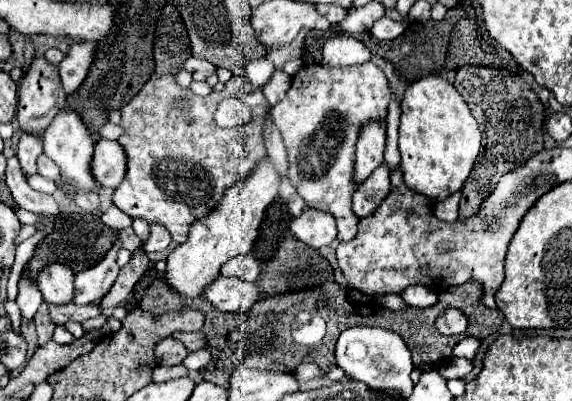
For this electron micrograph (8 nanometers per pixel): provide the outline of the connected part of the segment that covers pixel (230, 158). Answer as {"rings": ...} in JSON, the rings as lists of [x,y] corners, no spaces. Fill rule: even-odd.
{"rings":[[[170,75],[148,79],[138,95],[120,109],[120,127],[124,133],[118,143],[126,153],[126,177],[112,195],[114,205],[130,217],[162,223],[172,233],[172,241],[184,243],[190,223],[208,215],[220,201],[224,189],[246,177],[256,161],[266,155],[262,141],[264,105],[268,105],[268,101],[262,91],[252,89],[244,77],[232,77],[222,93],[210,93],[208,97],[196,97],[188,89],[180,89]],[[226,97],[244,99],[252,107],[254,119],[244,131],[220,129],[214,123],[212,115]],[[176,99],[186,101],[190,105],[190,117],[198,117],[198,121],[186,123],[188,117],[182,117],[182,113],[172,107]],[[256,103],[260,103],[260,109]]]}

